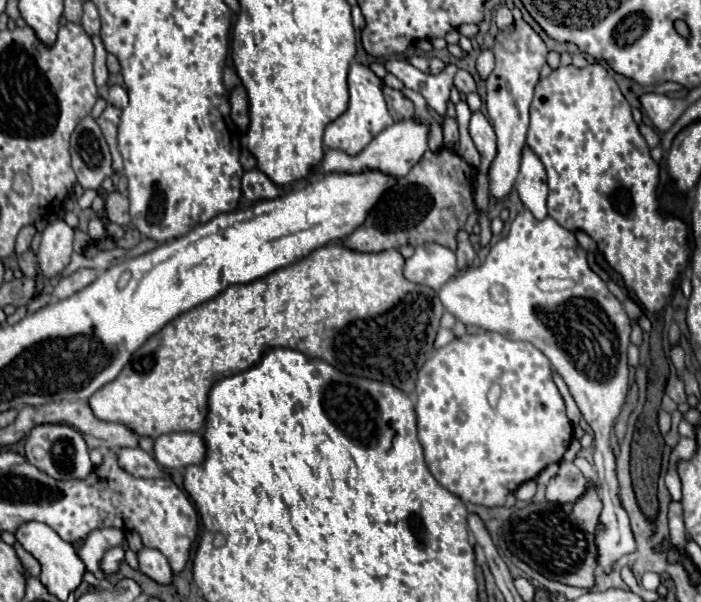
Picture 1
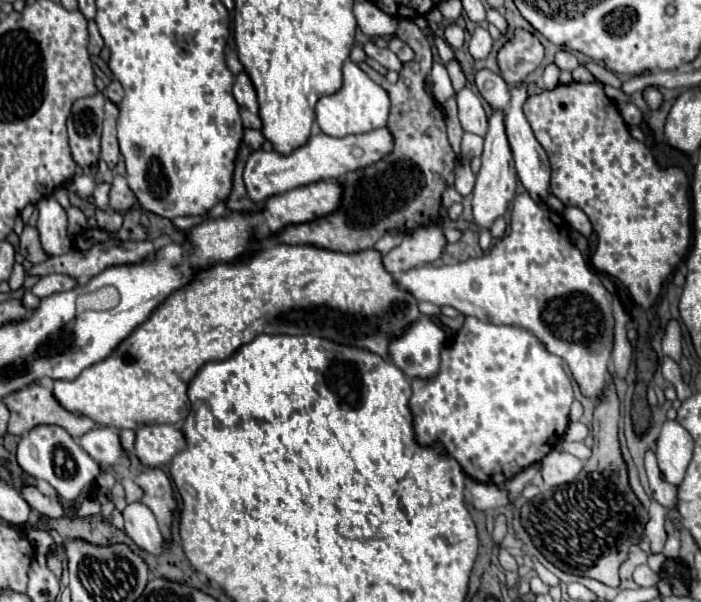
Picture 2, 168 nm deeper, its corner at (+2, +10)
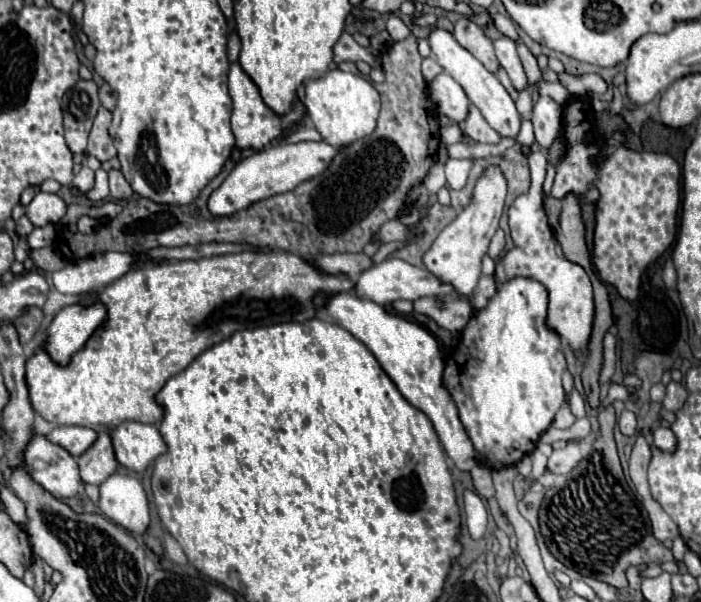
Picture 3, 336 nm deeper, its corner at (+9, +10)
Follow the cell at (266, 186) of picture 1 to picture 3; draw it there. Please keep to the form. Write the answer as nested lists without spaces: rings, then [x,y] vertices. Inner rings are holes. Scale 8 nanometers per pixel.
[[[325,141],[313,143],[283,143],[275,147],[263,149],[263,153],[253,153],[251,157],[239,161],[233,171],[223,179],[223,183],[209,195],[207,209],[215,217],[233,215],[263,197],[271,197],[275,193],[287,193],[287,189],[295,189],[299,181],[307,181],[307,177],[315,177],[315,173],[323,173],[327,169],[327,161],[335,157],[335,147]]]

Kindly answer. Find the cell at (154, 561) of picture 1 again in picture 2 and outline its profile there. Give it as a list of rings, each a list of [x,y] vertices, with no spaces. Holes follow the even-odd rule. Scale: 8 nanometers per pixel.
[[[132,503],[124,509],[124,523],[126,523],[126,533],[128,537],[146,553],[152,555],[162,555],[162,547],[164,547],[164,539],[162,533],[158,529],[156,517],[152,515],[152,511],[142,505],[142,503]]]

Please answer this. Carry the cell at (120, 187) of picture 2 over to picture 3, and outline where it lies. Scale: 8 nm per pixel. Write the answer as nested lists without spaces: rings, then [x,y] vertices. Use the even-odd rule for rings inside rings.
[[[115,169],[109,171],[109,187],[111,187],[111,197],[115,201],[125,201],[125,199],[129,199],[133,195],[131,185],[125,181],[121,171],[115,171]]]

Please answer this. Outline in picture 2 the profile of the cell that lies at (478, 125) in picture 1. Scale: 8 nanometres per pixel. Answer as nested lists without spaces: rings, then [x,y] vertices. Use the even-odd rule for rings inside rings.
[[[464,87],[456,95],[456,101],[458,101],[458,117],[462,123],[462,129],[484,137],[488,131],[488,117],[480,97],[470,87]]]

